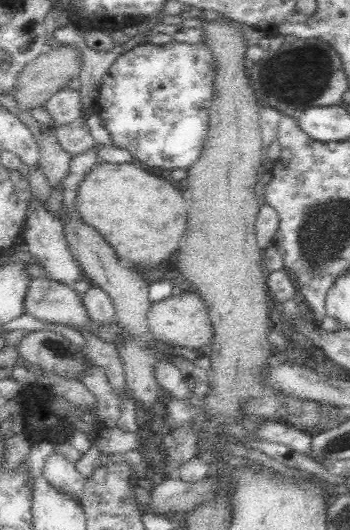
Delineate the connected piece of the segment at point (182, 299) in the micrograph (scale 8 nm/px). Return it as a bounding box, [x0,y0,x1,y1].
[147,289,213,350]

